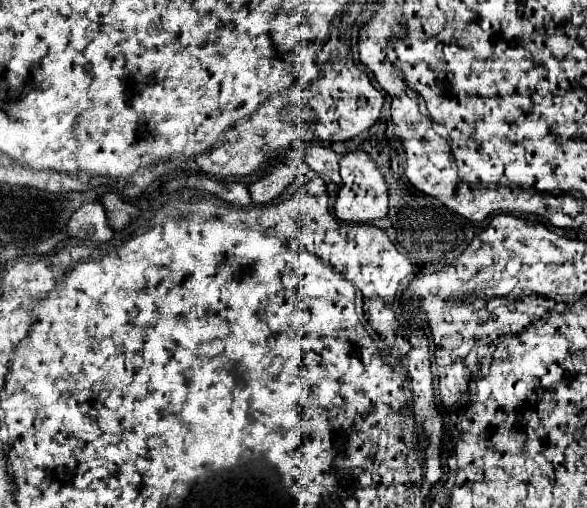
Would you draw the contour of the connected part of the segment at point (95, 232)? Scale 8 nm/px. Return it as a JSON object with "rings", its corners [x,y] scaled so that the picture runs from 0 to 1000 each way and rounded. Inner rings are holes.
{"rings":[[[155,398],[128,413],[121,433],[114,437],[114,457],[118,465],[155,472],[155,476],[182,476],[193,469],[193,453],[169,398]]]}

